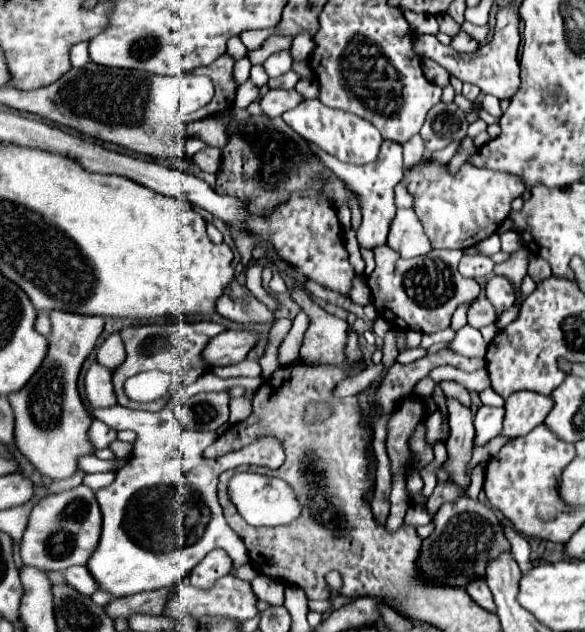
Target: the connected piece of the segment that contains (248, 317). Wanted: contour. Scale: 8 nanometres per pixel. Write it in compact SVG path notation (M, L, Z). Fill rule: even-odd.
M234 281L226 289L226 293L218 299L216 311L236 323L274 323L272 311L266 309L264 303L260 303L246 285Z

